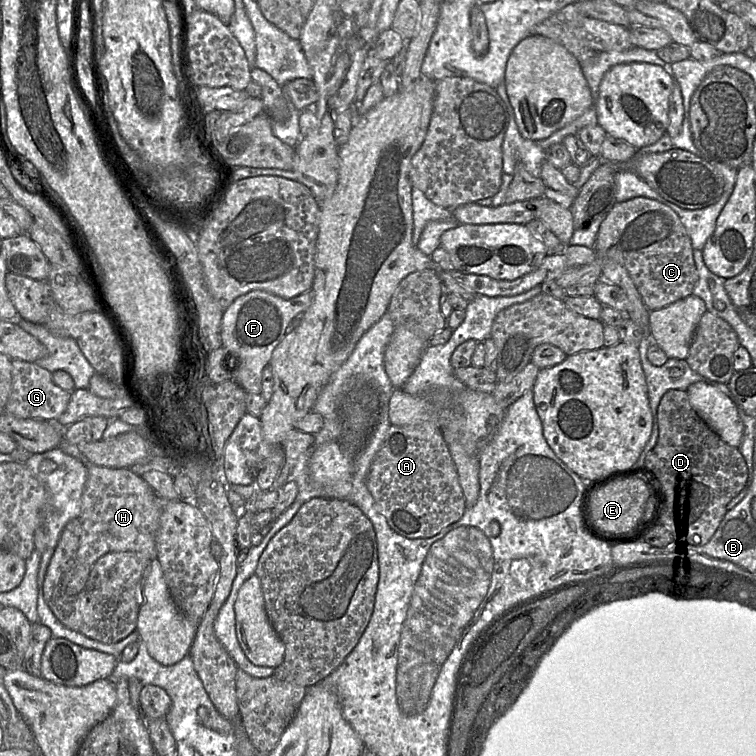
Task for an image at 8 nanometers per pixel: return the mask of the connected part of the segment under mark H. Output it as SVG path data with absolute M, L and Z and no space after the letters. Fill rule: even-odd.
M87 463L87 480L81 497L81 512L78 517L81 524L79 547L71 568L71 579L66 586L70 597L78 595L85 587L93 564L102 556L111 552L136 552L150 560L156 559L156 536L159 529L161 498L151 489L141 476L129 468L108 468Z

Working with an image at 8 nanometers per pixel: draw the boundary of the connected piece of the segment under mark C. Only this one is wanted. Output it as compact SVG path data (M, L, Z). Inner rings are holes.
M634 197L616 203L602 221L594 246L596 259L586 265L570 267L555 282L563 289L580 285L594 286L602 279L602 260L610 259L623 265L633 280L641 298L649 311L662 309L673 302L693 294L698 281L698 271L694 261L691 238L678 214L670 207L647 197Z

